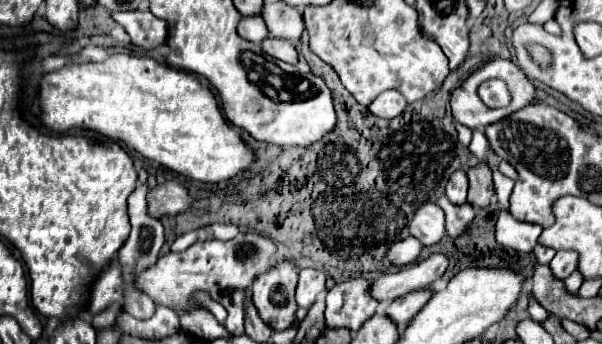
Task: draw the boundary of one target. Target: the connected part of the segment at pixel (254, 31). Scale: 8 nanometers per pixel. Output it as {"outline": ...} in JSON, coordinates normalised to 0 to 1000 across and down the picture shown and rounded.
{"outline":[[[434,47],[430,52],[400,52],[394,93],[397,93],[400,110],[407,110],[414,122],[427,122],[427,128],[434,128],[447,105],[444,70]]]}

